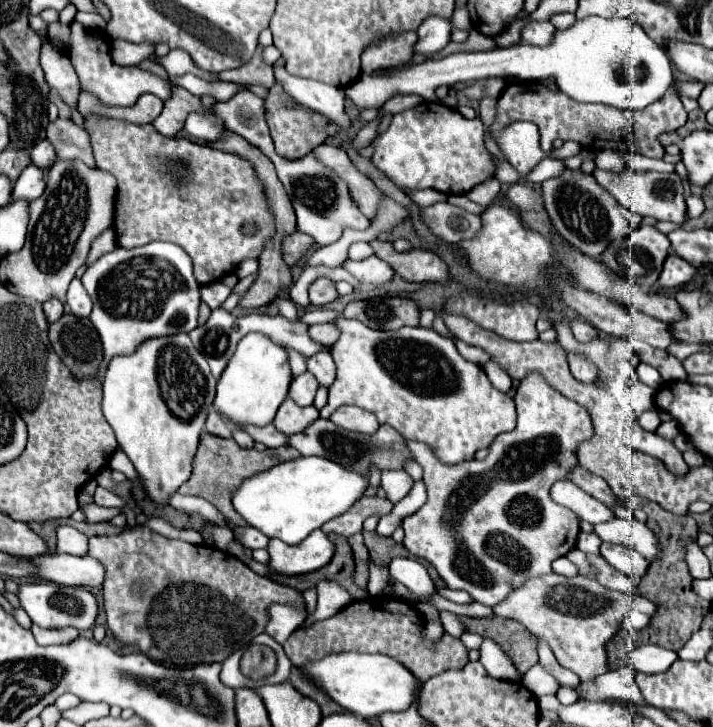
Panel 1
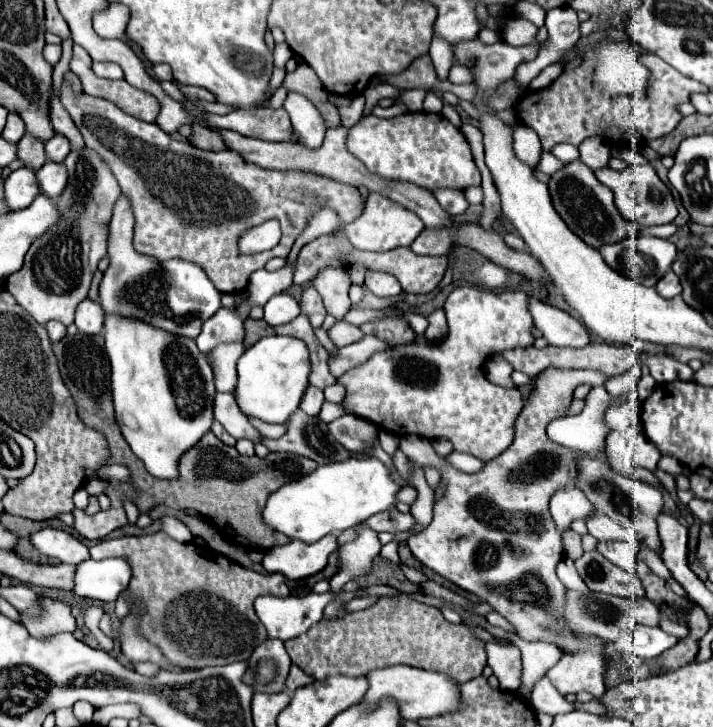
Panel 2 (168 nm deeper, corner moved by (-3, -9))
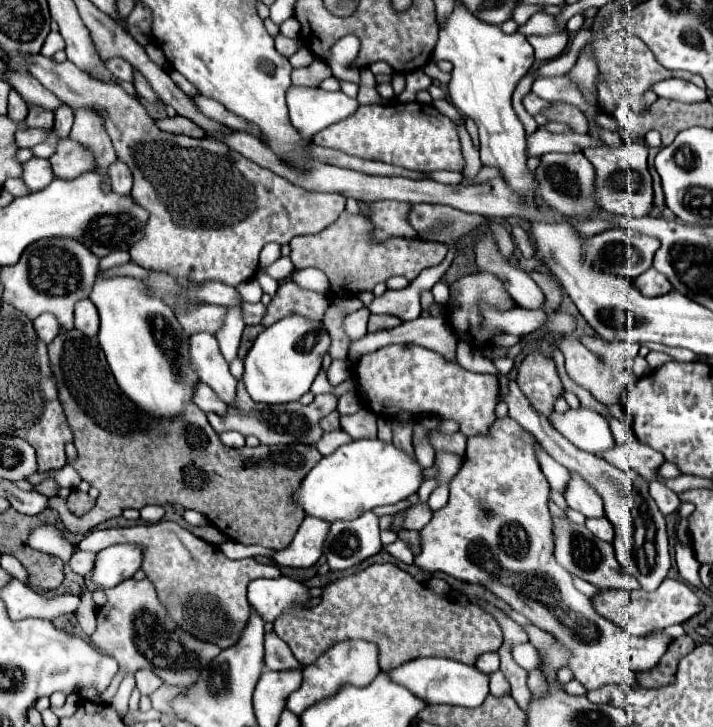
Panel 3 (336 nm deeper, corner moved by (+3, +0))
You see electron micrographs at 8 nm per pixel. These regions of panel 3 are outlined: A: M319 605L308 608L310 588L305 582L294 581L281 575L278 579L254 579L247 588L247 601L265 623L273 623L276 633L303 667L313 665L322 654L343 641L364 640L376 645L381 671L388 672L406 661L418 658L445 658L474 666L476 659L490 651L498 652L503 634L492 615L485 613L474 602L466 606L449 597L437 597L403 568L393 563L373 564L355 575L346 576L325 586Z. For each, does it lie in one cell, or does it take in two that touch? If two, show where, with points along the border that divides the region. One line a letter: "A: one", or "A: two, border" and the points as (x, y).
A: two, border (307, 608), (284, 612), (273, 623)

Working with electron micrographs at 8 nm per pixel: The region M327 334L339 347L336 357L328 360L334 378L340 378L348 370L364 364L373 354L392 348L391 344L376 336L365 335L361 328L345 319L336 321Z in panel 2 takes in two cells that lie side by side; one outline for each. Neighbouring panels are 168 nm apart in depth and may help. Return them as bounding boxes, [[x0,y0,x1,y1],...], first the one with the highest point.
[[327,319,365,347],[328,335,392,378]]

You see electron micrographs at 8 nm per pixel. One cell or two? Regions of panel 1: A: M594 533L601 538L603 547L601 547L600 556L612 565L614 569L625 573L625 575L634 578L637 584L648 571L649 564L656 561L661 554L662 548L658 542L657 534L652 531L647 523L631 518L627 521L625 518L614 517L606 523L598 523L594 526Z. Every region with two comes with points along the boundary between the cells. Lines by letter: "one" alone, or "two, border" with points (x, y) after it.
A: two, border (603, 542), (629, 546), (650, 563)

